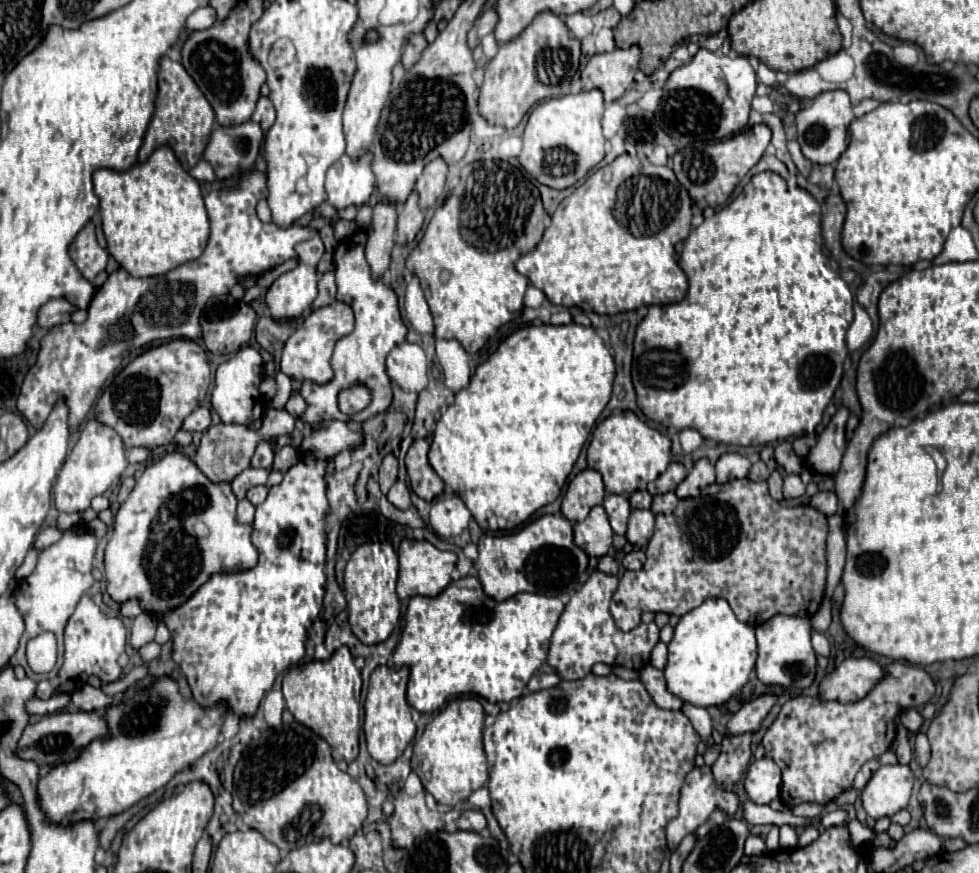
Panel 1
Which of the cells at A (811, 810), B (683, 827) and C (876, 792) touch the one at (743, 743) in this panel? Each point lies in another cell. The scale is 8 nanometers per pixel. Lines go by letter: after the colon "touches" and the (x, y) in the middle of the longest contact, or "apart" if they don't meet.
A: apart
B: touches (717, 781)
C: apart

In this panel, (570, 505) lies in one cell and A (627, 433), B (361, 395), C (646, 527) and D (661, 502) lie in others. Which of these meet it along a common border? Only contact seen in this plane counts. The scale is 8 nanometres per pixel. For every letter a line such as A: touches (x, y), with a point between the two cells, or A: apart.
A: touches (601, 477)
B: apart
C: apart
D: apart

